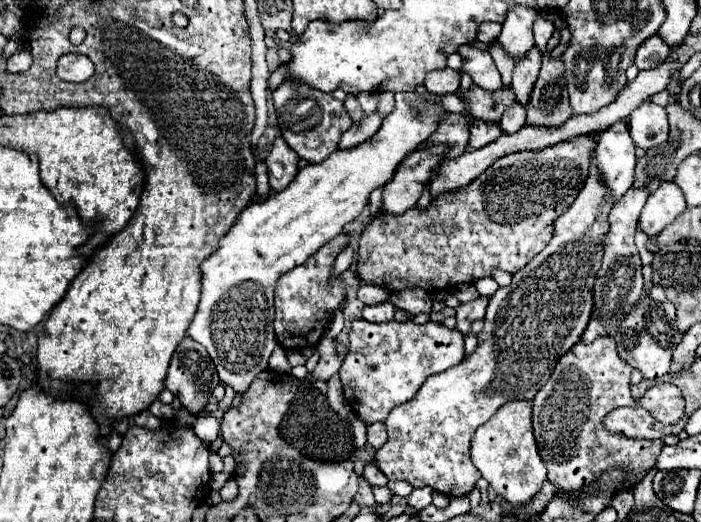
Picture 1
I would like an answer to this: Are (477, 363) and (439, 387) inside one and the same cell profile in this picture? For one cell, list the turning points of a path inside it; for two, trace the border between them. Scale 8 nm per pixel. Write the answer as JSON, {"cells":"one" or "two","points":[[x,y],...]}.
{"cells":"one","points":[[457,372]]}

